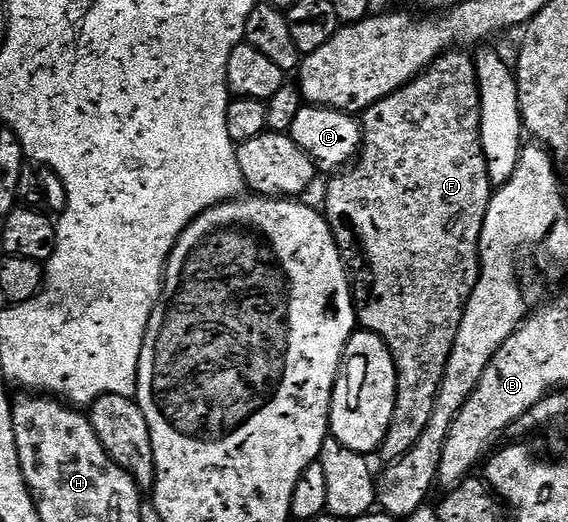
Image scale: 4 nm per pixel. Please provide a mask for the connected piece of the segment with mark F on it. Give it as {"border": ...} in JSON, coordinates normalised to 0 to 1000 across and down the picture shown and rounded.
{"border":[[[792,96],[764,115],[748,136],[739,138],[734,148],[724,157],[717,157],[702,172],[695,172],[681,188],[674,188],[667,195],[660,195],[650,207],[643,209],[641,215],[634,216],[632,228],[636,232],[636,287],[632,293],[632,305],[620,318],[609,320],[606,326],[595,328],[592,335],[585,339],[586,345],[579,352],[579,362],[572,368],[572,398],[569,397],[569,412],[579,429],[590,441],[600,441],[600,437],[614,437],[621,433],[629,460],[636,466],[636,475],[643,481],[643,498],[650,504],[650,529],[657,534],[657,548],[653,552],[653,571],[639,580],[634,580],[629,598],[630,623],[644,636],[657,636],[662,644],[669,644],[671,651],[680,663],[685,665],[685,676],[688,686],[695,693],[695,709],[699,711],[699,753],[695,755],[695,793],[688,793],[688,816],[681,816],[681,839],[674,839],[667,860],[667,874],[678,879],[678,885],[694,885],[708,879],[711,872],[718,870],[720,864],[736,847],[738,837],[745,833],[745,824],[752,824],[752,808],[759,808],[759,785],[766,785],[766,762],[773,755],[773,739],[780,732],[780,716],[783,715],[783,703],[787,701],[787,686],[794,686],[794,663],[801,663],[801,640],[808,640],[808,617],[815,617],[815,602],[819,600],[819,588],[822,579],[829,571],[829,563],[836,556],[840,546],[840,534],[847,523],[847,443],[850,441],[850,425],[857,418],[857,395],[861,393],[861,381],[870,372],[871,356],[861,347],[861,328],[857,326],[857,310],[854,308],[854,289],[847,278],[847,174],[840,163],[840,126],[831,105],[824,107],[824,98],[819,96]]]}

